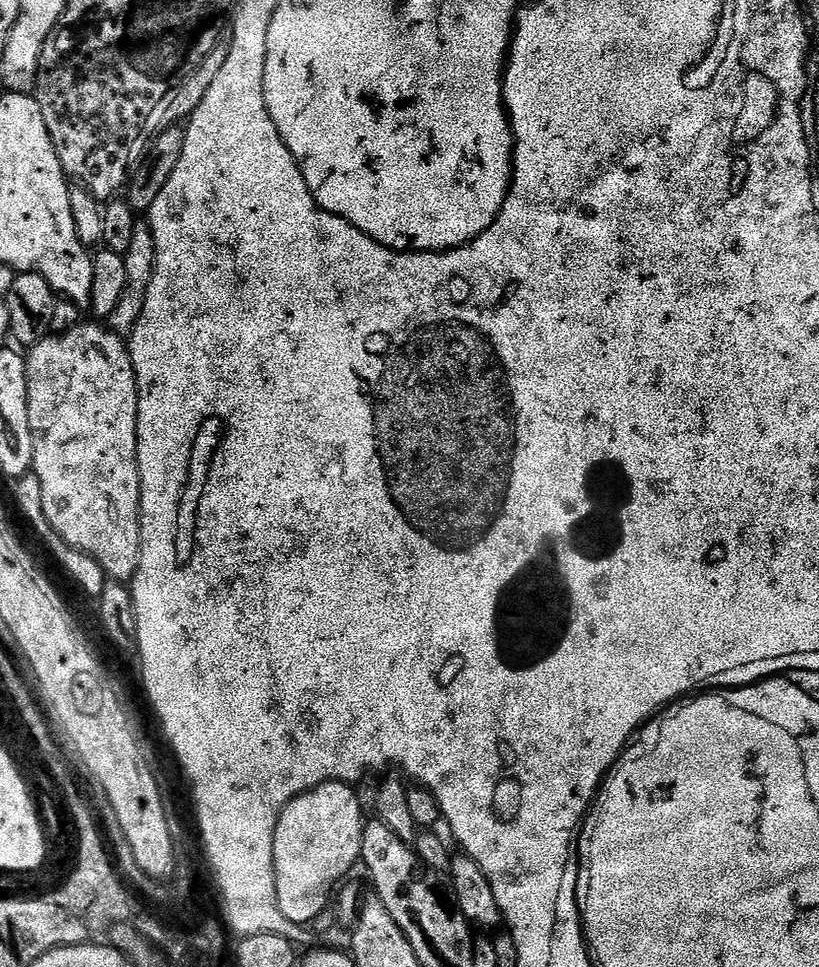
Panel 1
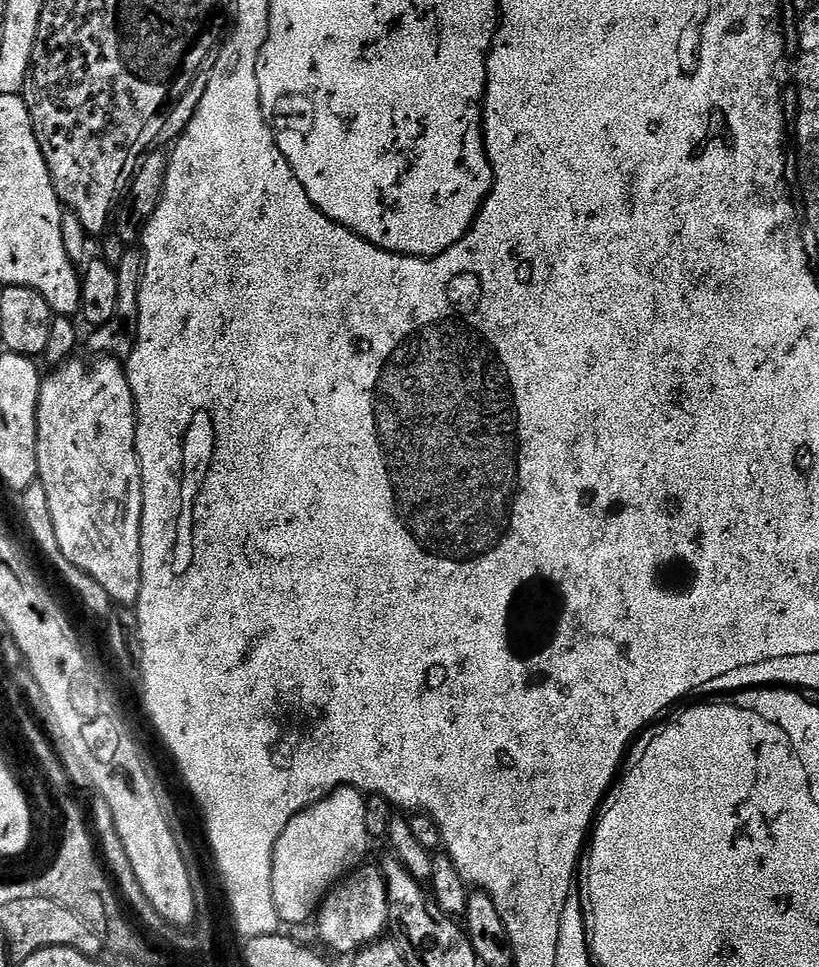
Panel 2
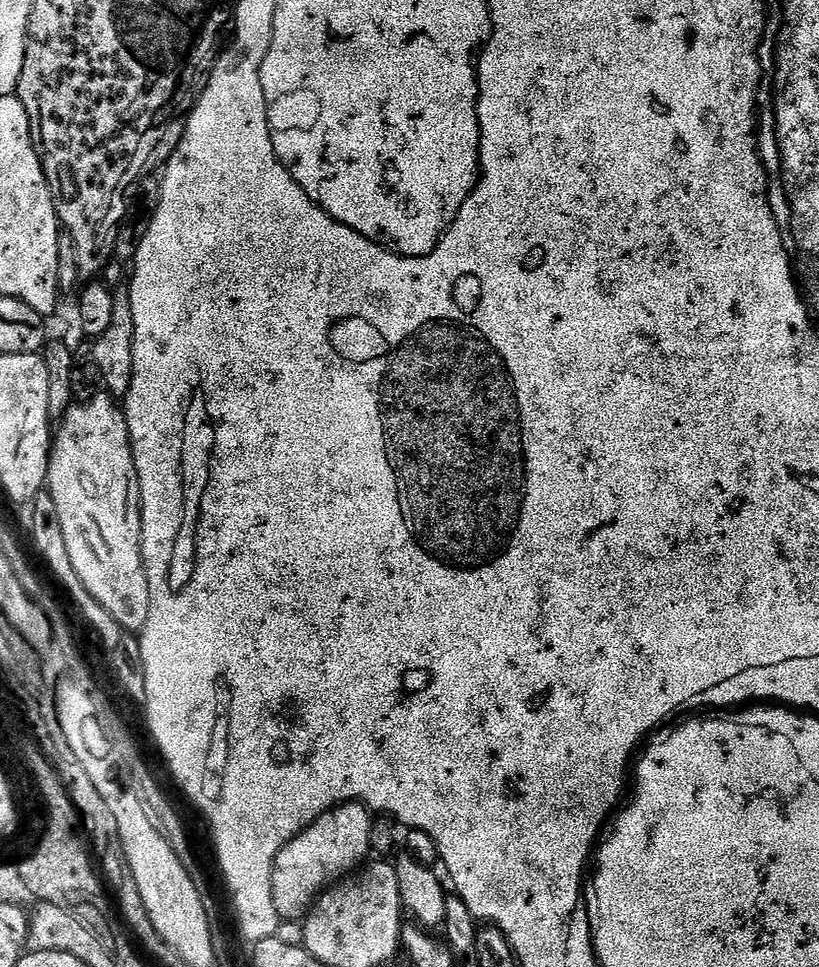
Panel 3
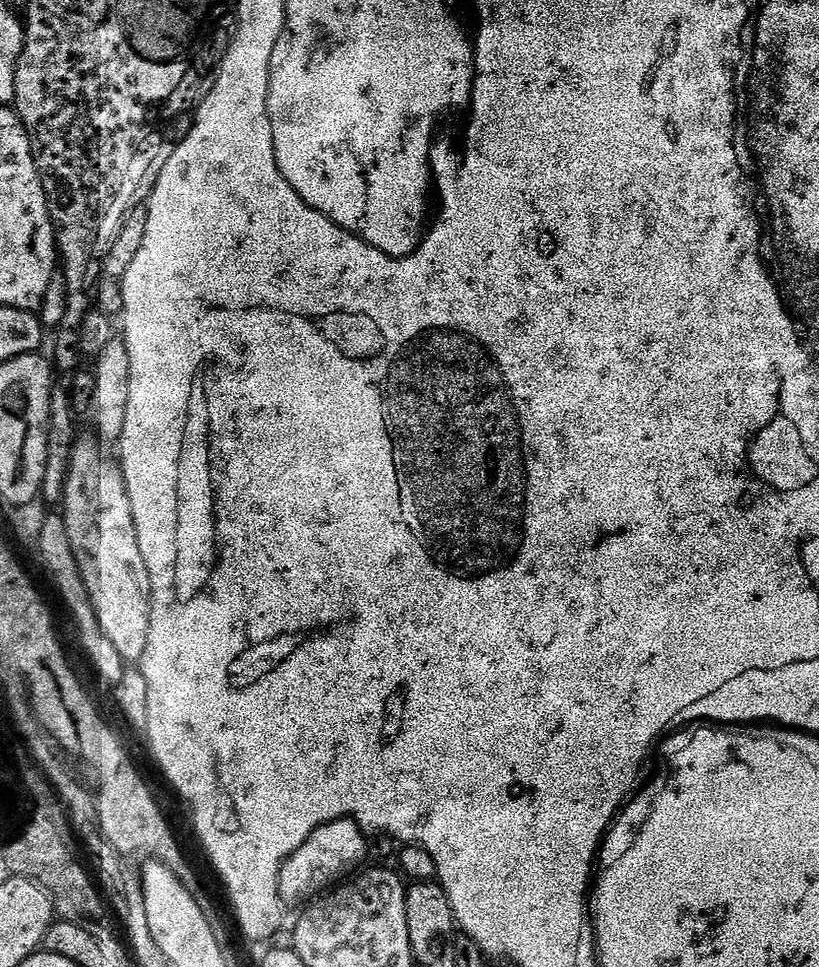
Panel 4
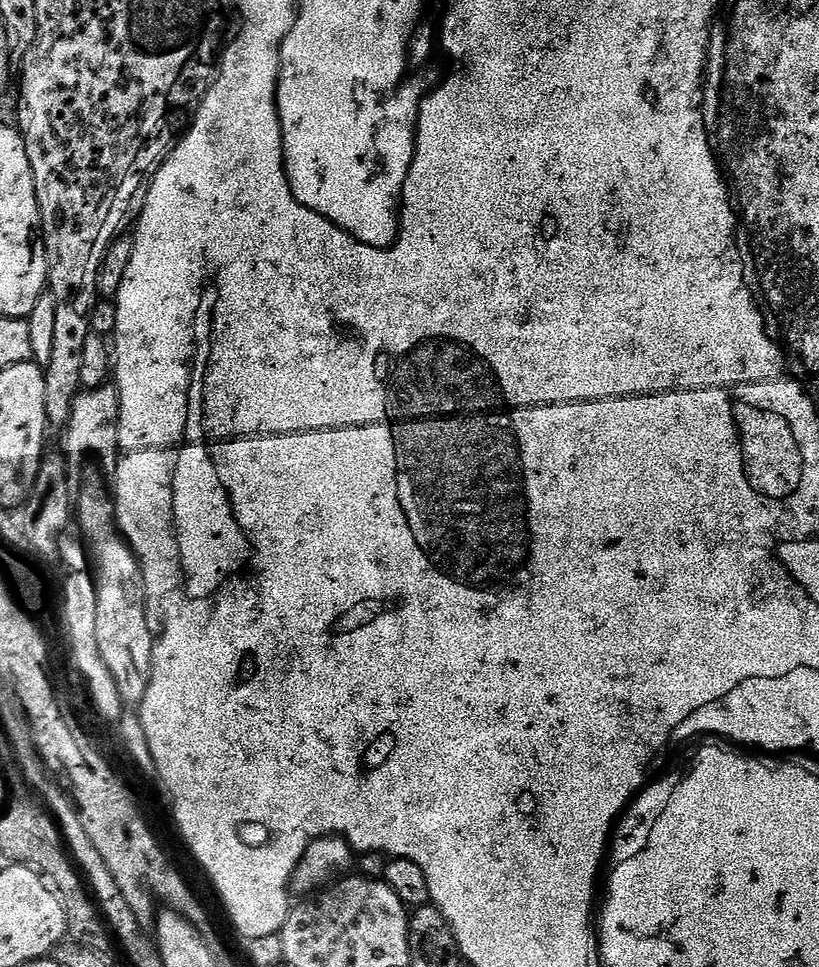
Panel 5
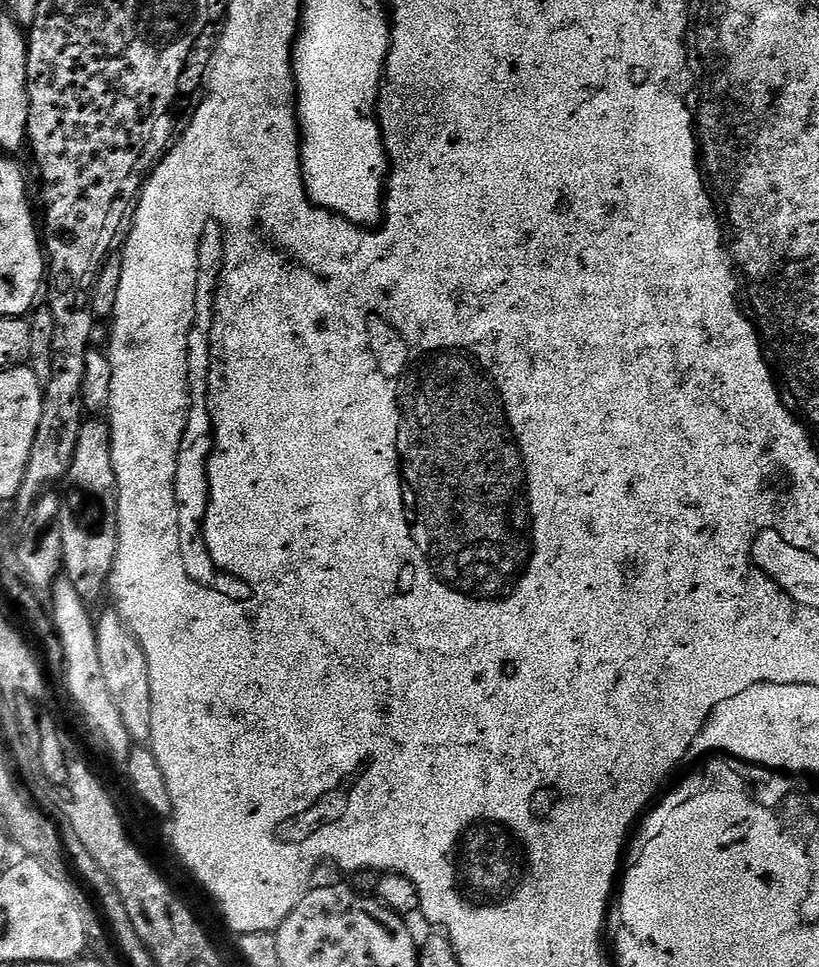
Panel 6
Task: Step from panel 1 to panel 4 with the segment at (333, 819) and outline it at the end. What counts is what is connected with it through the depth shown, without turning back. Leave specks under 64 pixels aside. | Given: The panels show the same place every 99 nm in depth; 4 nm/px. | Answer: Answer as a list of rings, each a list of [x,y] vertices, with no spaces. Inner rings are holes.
[[[351,818],[335,820],[314,830],[314,834],[310,834],[310,838],[306,838],[306,842],[302,842],[302,846],[298,846],[298,850],[294,850],[291,858],[280,867],[281,901],[285,905],[303,905],[351,877],[361,867],[359,864],[367,861],[369,841],[364,829]]]

